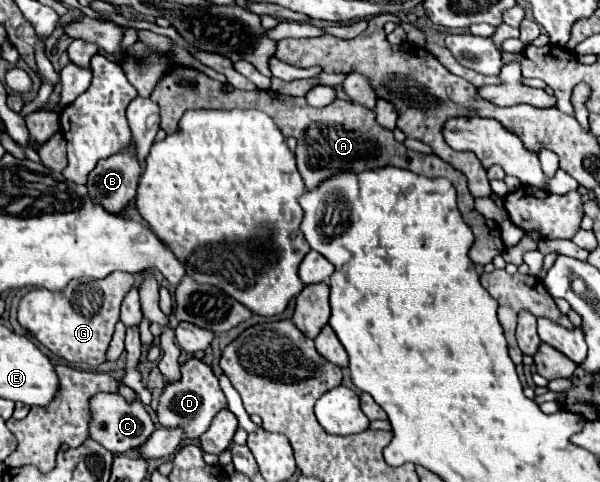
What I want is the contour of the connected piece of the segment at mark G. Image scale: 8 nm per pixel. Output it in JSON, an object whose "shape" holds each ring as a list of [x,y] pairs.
{"shape":[[[112,272],[104,280],[72,280],[62,290],[62,294],[54,294],[46,288],[34,288],[20,300],[18,322],[56,356],[76,364],[84,362],[90,366],[98,366],[106,360],[104,356],[112,340],[114,326],[120,320],[120,304],[132,286],[132,274]]]}

